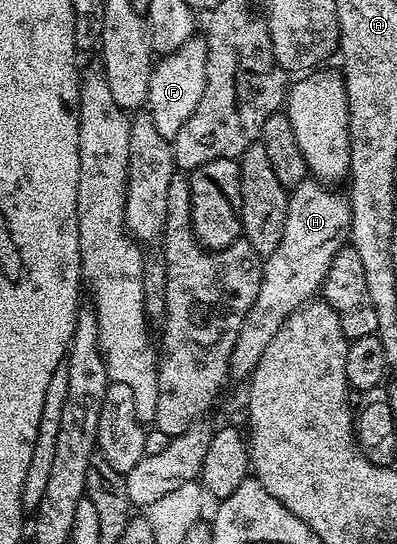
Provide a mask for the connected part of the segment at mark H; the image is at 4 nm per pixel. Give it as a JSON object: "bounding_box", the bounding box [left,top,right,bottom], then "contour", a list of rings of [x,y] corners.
{"bounding_box":[229,180,352,379],"contour":[[[309,180],[291,187],[288,196],[288,211],[286,212],[286,228],[282,228],[282,240],[278,242],[278,248],[263,259],[262,265],[264,275],[262,284],[258,288],[258,300],[246,312],[246,320],[238,332],[238,340],[234,344],[234,352],[230,360],[229,375],[233,379],[247,379],[254,372],[262,352],[266,352],[266,344],[274,340],[278,328],[295,312],[300,306],[313,301],[321,293],[324,285],[324,277],[334,260],[334,256],[349,241],[352,228],[352,205],[349,199],[343,194],[335,194],[335,189],[329,188],[325,183]]]}

